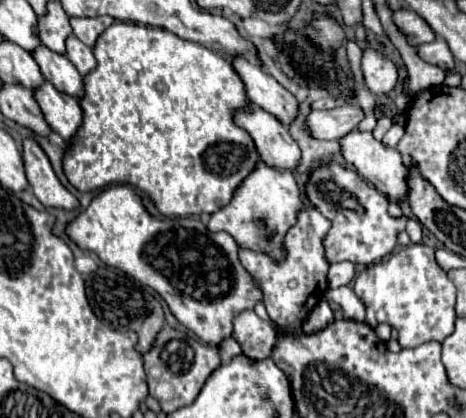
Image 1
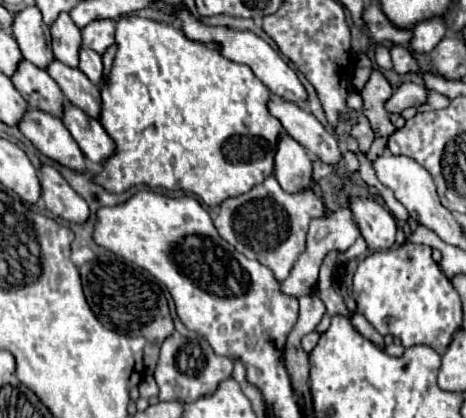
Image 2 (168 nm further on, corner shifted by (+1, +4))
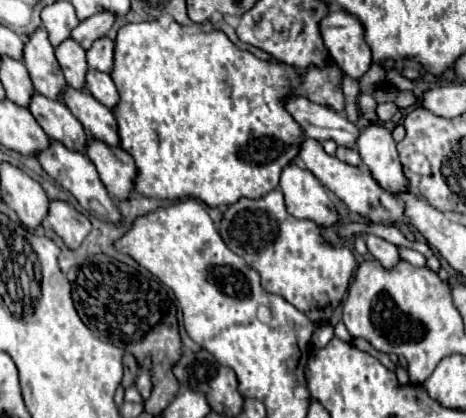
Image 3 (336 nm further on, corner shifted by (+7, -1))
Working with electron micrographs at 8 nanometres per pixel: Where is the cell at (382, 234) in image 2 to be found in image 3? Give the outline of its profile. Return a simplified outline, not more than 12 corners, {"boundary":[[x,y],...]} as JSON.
{"boundary":[[366,237],[366,245],[384,267],[400,261],[396,245],[382,237]]}

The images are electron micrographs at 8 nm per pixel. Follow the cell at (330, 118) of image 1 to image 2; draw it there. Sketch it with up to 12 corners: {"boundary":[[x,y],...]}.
{"boundary":[[402,84],[386,102],[390,114],[428,100],[424,84]]}

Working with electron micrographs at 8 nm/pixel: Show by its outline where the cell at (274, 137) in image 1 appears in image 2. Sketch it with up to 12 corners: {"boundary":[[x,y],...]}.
{"boundary":[[282,134],[274,176],[284,192],[314,186],[312,158]]}

